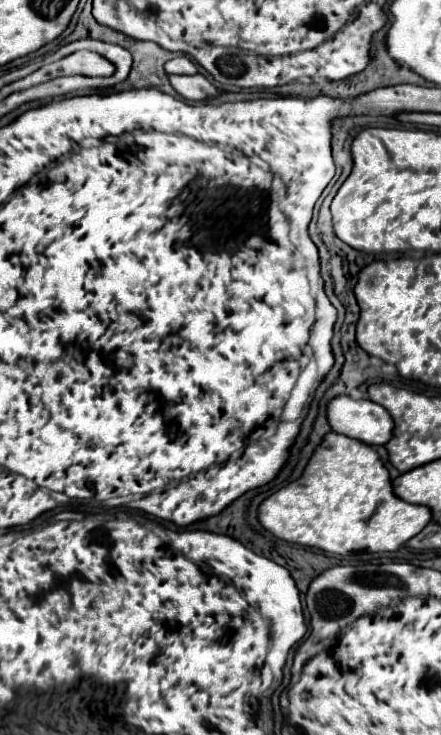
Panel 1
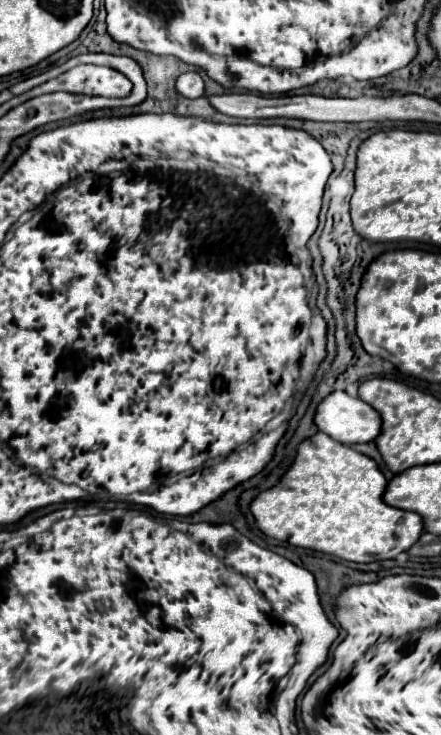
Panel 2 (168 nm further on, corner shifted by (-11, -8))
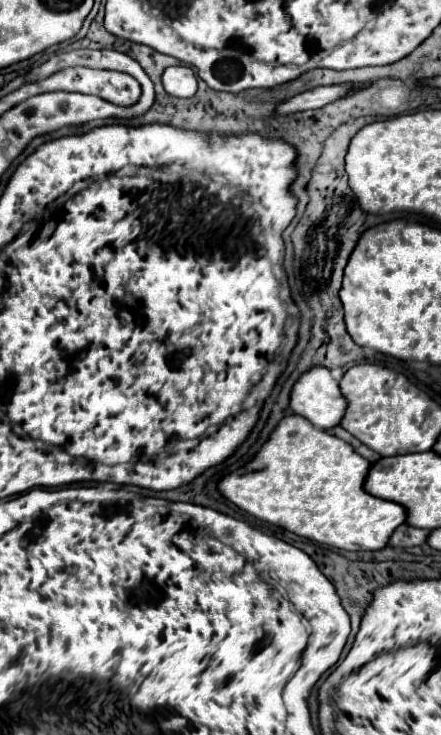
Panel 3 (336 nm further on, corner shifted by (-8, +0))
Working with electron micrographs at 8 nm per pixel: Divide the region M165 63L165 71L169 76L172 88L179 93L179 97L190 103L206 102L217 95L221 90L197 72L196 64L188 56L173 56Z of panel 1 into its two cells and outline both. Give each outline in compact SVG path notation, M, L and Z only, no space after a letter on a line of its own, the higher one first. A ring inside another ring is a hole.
M173 56L165 63L165 71L168 76L172 75L194 75L197 73L196 64L188 56Z
M198 72L194 75L172 75L169 80L179 97L190 103L206 102L221 95L221 90Z

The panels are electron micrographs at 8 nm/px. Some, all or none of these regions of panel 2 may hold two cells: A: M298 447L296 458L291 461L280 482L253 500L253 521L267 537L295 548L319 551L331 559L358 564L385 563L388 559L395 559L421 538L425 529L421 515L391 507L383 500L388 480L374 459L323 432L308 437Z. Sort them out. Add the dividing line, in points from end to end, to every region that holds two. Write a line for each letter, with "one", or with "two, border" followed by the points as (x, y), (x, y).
A: one

